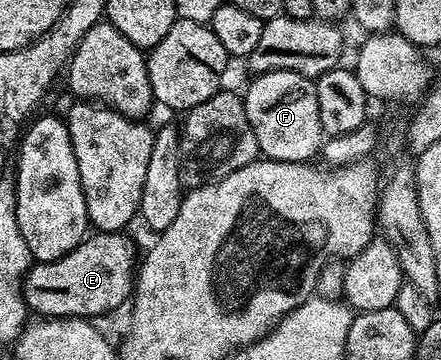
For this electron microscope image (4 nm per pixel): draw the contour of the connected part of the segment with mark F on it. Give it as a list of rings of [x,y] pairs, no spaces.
[[[268,71],[253,80],[244,92],[244,100],[259,154],[271,161],[313,162],[324,140],[314,81],[296,71]]]

